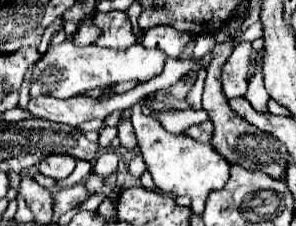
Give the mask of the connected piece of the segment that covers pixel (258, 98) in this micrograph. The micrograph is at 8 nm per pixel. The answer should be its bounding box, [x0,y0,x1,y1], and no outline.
[245,54,269,112]

